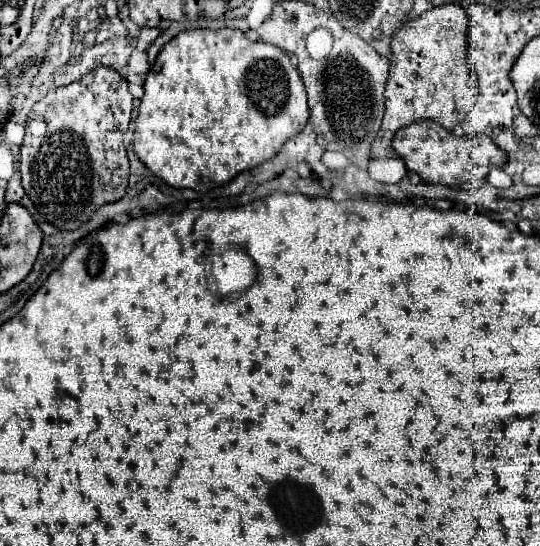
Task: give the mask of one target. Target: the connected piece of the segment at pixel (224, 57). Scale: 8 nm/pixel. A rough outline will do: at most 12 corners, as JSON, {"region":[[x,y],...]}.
{"region":[[237,29],[171,39],[137,159],[209,191],[309,119],[287,53]]}

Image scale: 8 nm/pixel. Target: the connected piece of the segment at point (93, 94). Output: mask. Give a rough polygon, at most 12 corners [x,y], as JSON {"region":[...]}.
{"region":[[99,67],[33,105],[25,193],[75,231],[123,199],[133,95]]}

